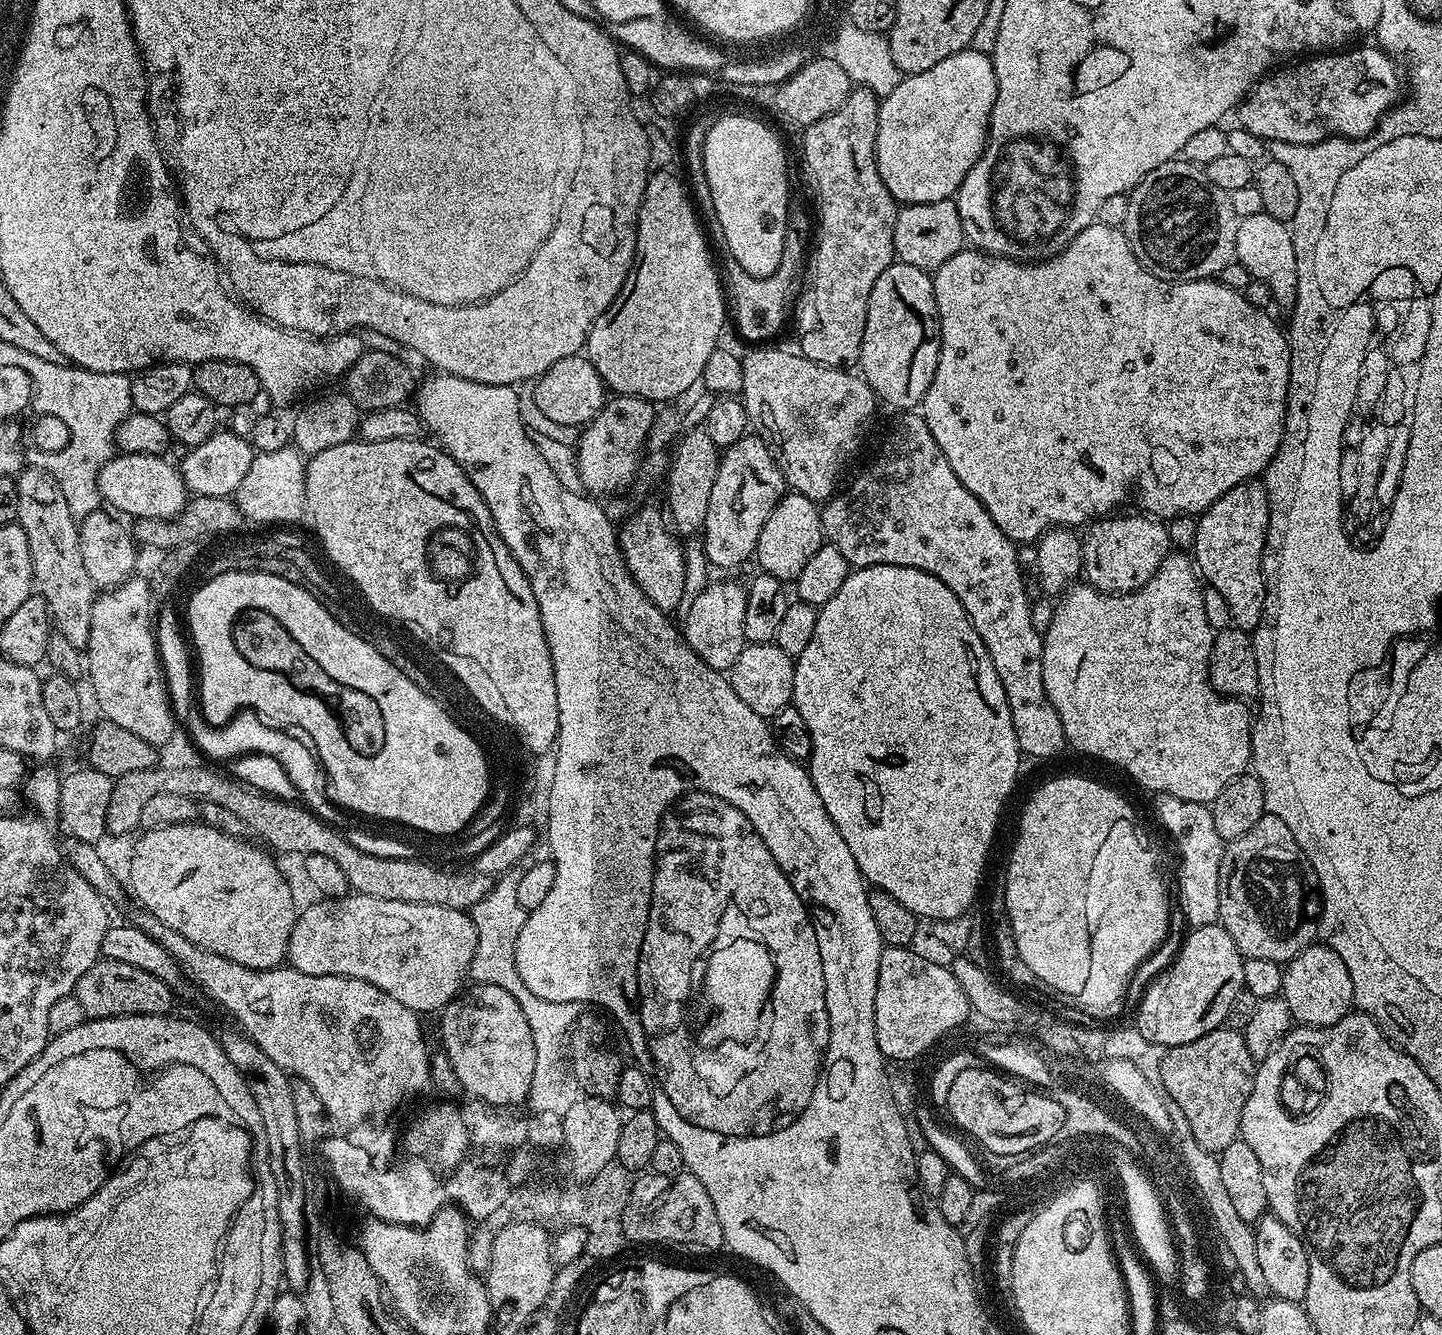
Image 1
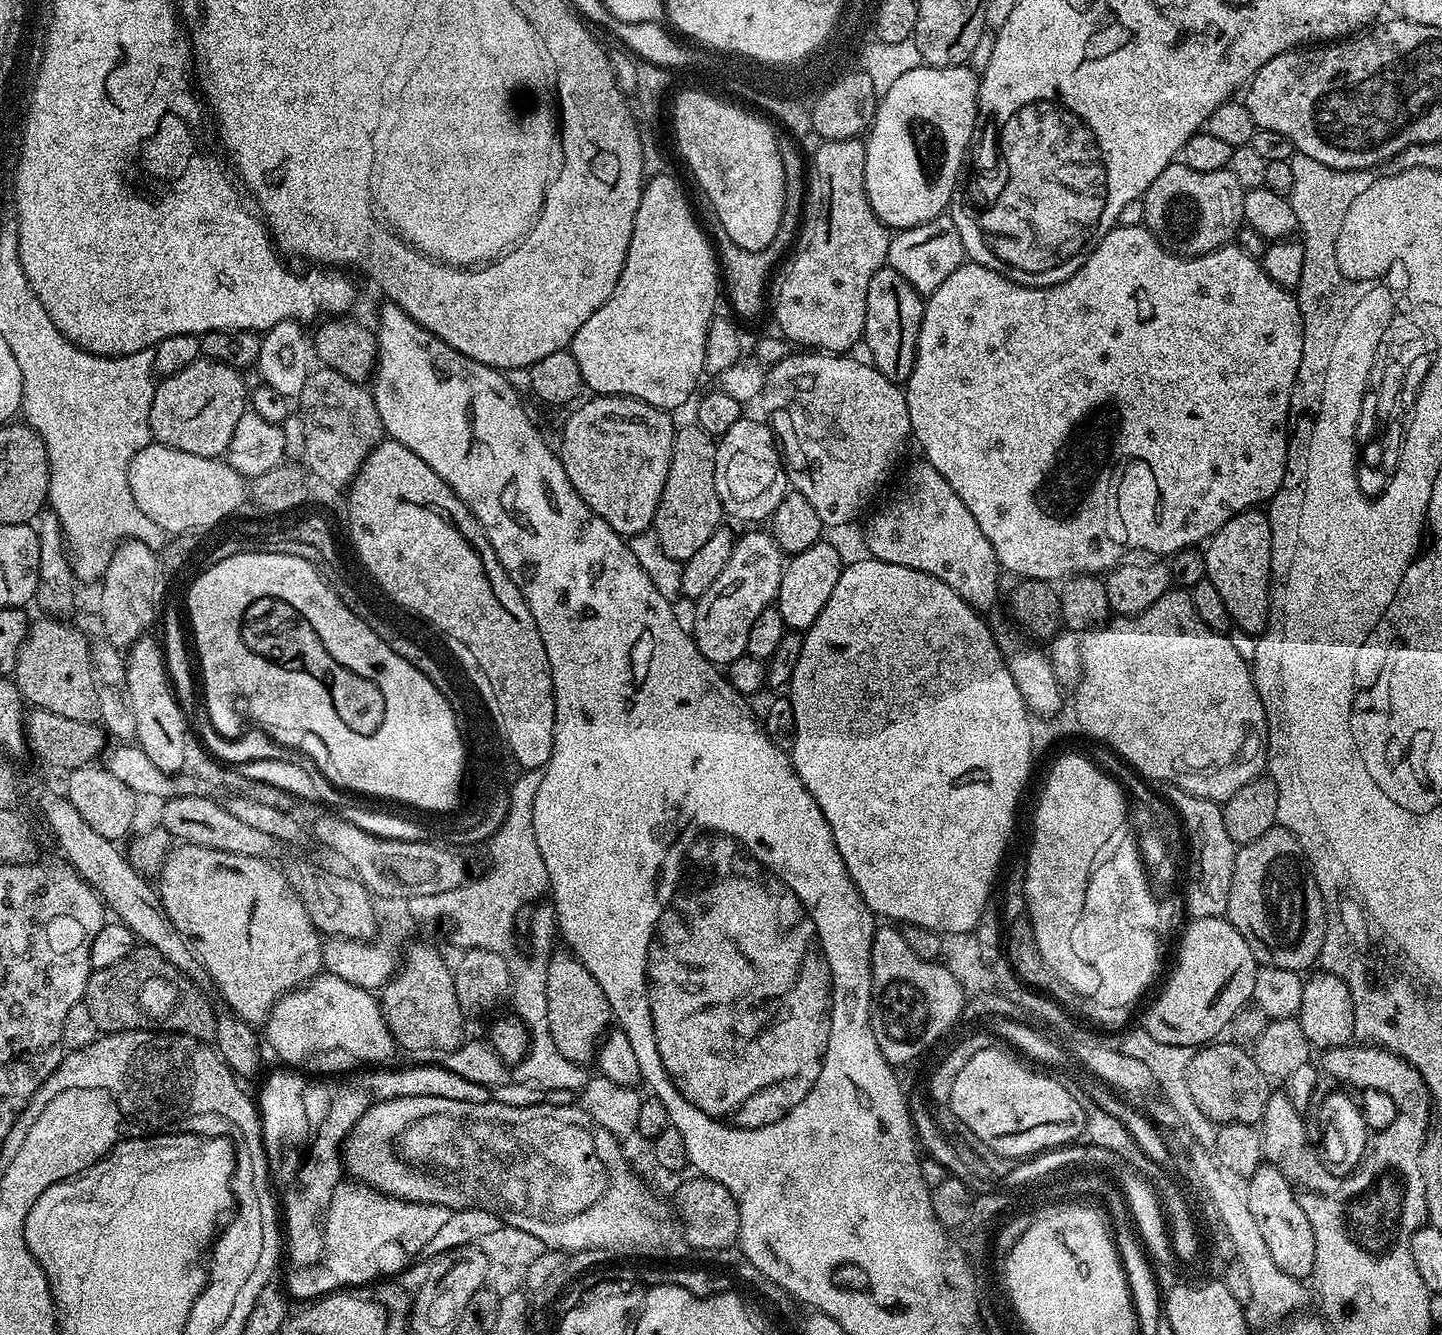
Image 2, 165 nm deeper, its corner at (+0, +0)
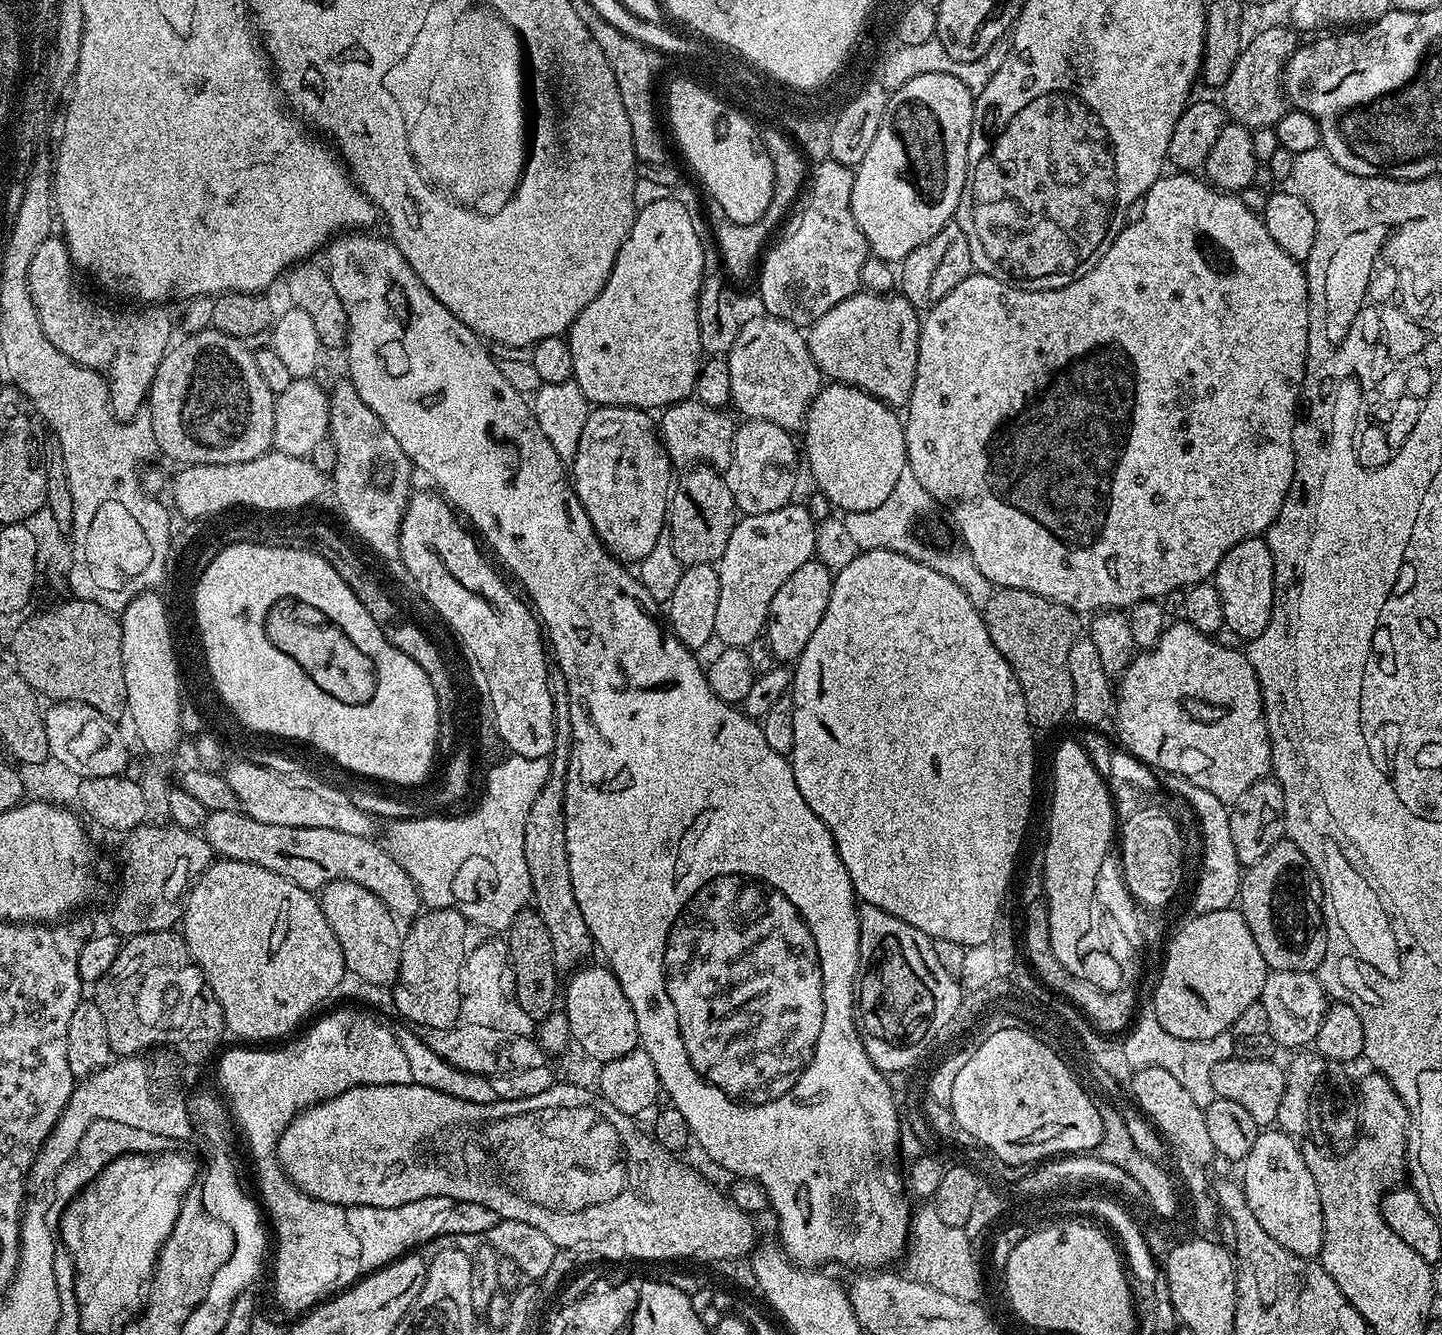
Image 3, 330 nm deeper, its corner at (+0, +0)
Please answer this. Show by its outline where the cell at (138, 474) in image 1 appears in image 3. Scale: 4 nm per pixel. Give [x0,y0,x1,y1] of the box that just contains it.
[176,450,322,515]

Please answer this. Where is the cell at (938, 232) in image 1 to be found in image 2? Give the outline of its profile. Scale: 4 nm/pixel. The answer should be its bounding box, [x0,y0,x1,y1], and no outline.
[887,214,966,294]

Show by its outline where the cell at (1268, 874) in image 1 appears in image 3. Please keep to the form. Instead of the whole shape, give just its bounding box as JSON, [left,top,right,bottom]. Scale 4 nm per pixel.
[1238,839,1326,972]

